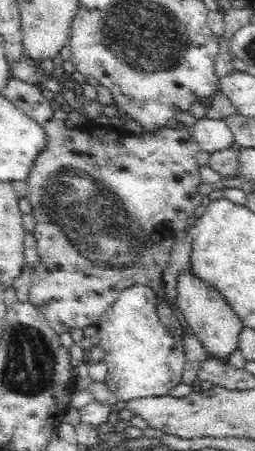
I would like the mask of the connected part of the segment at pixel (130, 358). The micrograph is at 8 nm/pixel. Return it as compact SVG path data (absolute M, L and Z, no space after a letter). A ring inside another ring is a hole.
M131 284L117 295L114 303L95 325L108 367L105 383L118 401L169 395L169 391L182 383L186 357L184 338L173 335L159 319L159 299L149 285Z

